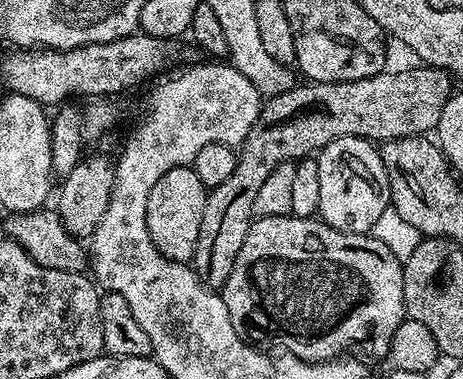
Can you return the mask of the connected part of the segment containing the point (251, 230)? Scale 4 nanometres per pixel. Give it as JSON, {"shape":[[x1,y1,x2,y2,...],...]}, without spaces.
{"shape":[[294,214,275,215,274,217,262,215,253,218,252,222,248,224,246,241,242,241,242,249,238,249,238,253,234,257,234,267,230,269,230,277,226,277,224,282,222,298,226,305,226,313,230,313,230,325,234,325,236,332,249,341,261,339,261,341,256,341,261,344,273,343,276,346,273,348,298,357,307,363,324,363,327,359,339,359,347,356,351,352,348,351,351,347,357,351,353,351,357,356,373,355,374,358,384,361,388,358,390,341,394,337,398,325,406,318,404,310,404,264,387,248,386,244,376,239,371,233,355,235,354,233,339,231,319,217,299,219]]}

